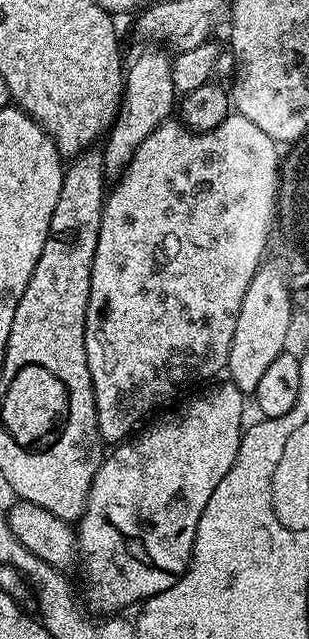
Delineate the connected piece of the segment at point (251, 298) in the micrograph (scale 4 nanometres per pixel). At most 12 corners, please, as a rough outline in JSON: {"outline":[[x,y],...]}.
{"outline":[[260,266],[225,369],[245,394],[288,347],[293,292]]}

